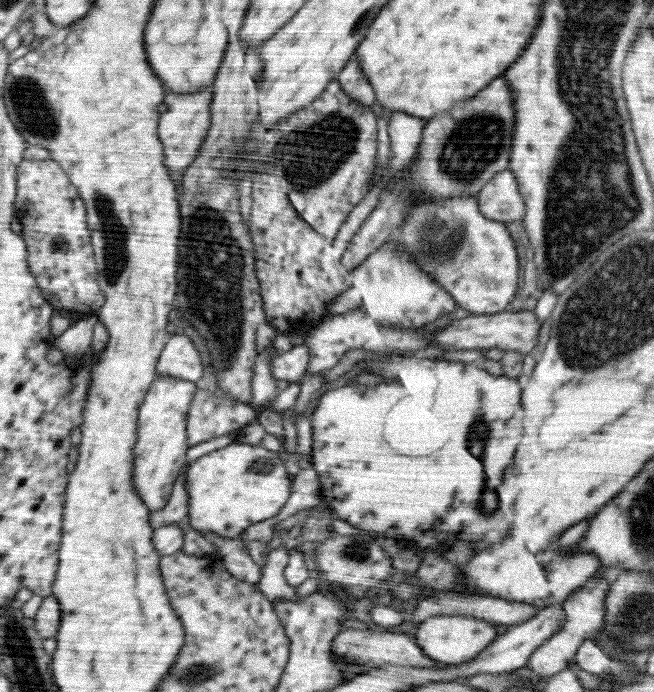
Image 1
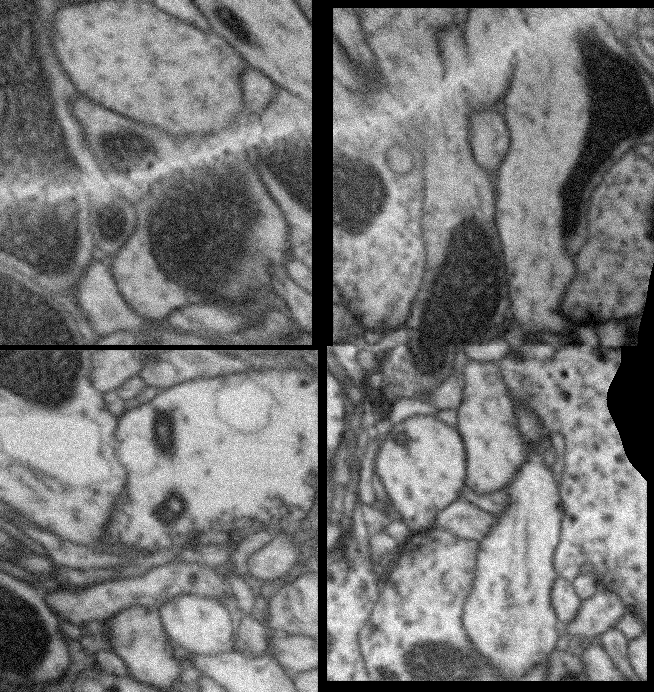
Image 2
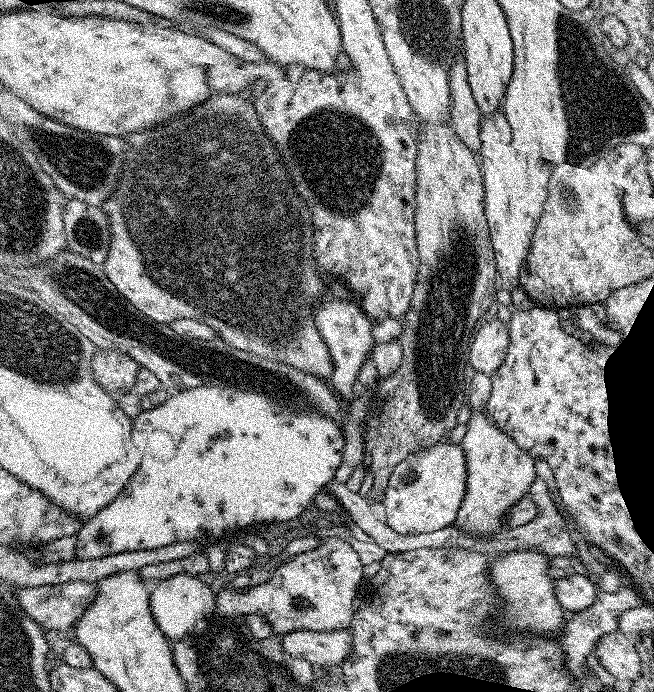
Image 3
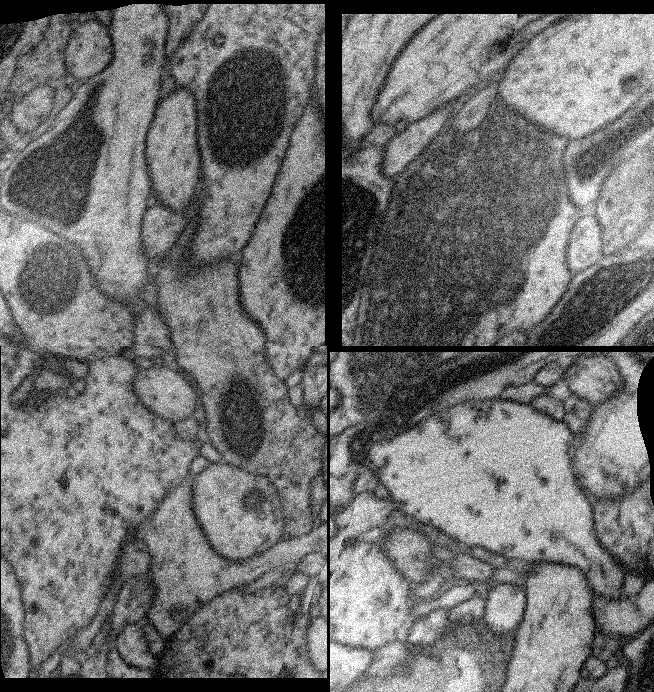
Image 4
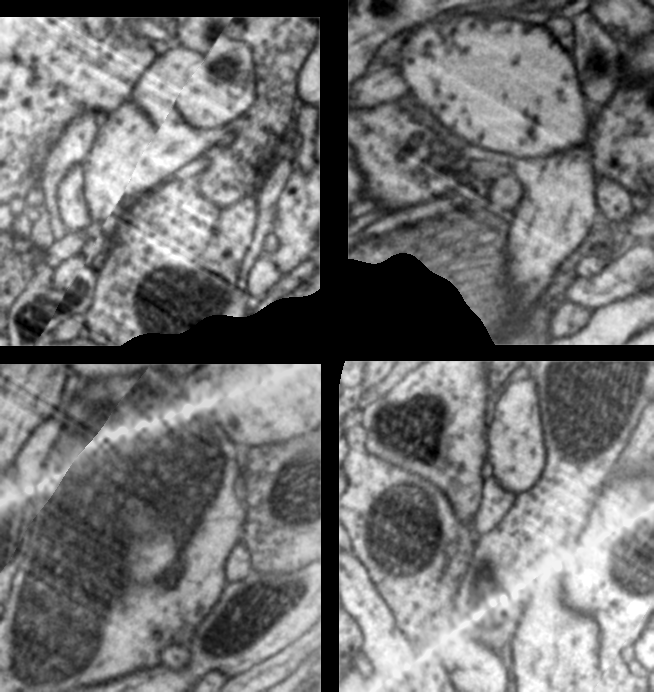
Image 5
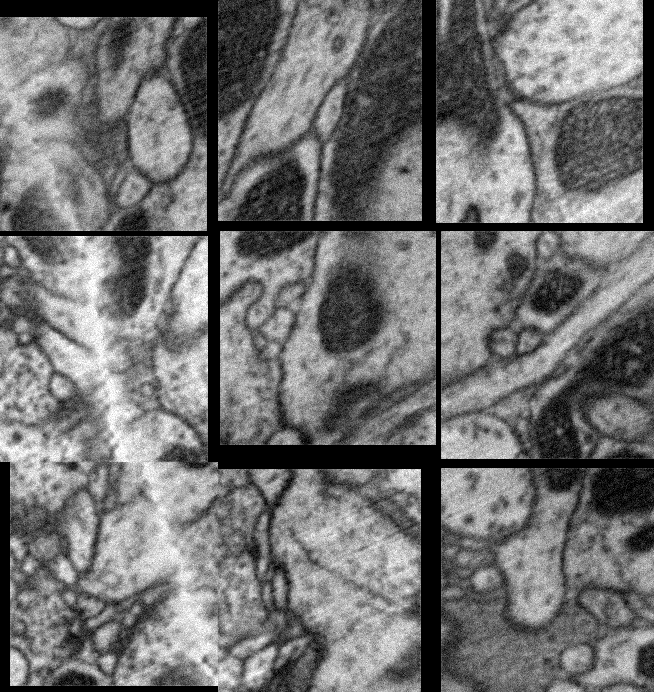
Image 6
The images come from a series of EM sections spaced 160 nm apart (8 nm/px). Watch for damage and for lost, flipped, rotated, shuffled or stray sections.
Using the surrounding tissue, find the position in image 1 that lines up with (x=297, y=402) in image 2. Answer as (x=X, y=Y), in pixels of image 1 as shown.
(x=368, y=425)

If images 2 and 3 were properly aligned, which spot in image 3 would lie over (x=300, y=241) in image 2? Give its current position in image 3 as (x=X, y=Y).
(x=314, y=231)

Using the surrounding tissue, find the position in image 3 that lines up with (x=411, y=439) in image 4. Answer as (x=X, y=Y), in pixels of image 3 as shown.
(x=282, y=435)

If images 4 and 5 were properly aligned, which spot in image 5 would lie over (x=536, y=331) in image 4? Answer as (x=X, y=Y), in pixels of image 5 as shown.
(x=184, y=636)

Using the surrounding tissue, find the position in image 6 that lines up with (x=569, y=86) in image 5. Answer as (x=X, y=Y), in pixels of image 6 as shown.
(x=531, y=474)

